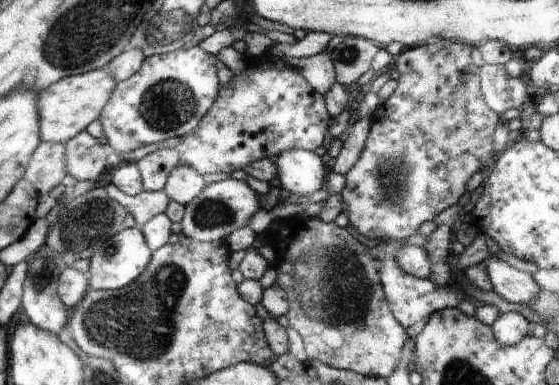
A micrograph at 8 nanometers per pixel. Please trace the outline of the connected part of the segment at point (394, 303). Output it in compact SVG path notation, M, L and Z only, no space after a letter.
M437 40L425 46L411 47L399 53L394 68L401 74L397 88L373 112L373 128L369 131L364 151L356 166L345 174L346 185L340 195L347 206L345 213L348 220L358 234L369 240L388 238L387 241L379 240L376 246L377 260L381 260L381 284L393 316L407 328L420 320L429 319L437 311L458 308L461 300L468 298L465 292L452 286L441 288L430 279L420 279L403 272L395 262L395 252L405 246L408 238L417 234L423 220L435 220L437 214L455 205L465 194L467 180L483 166L483 162L487 164L491 160L489 154L499 116L485 100L482 88L479 88L480 70L471 64L471 46L451 40Z

